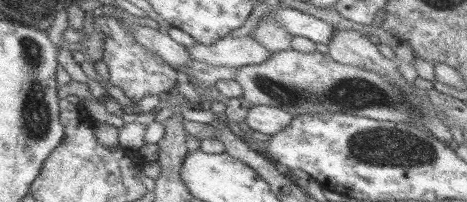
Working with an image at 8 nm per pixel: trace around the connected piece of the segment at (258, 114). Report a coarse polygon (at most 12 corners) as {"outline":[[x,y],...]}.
{"outline":[[251,106],[246,125],[274,135],[294,119],[278,107]]}

